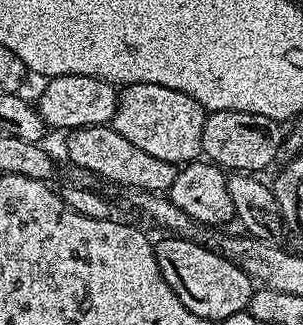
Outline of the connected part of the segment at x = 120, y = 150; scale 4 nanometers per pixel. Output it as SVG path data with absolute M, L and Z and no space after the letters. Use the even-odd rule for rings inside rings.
M112 125L88 126L72 131L68 135L69 143L65 150L74 163L76 169L84 170L86 175L98 174L105 182L114 182L117 186L126 186L132 192L144 192L146 194L160 195L168 192L171 184L175 184L175 176L178 167L173 166L167 160L155 160L147 152L135 148L124 136L119 136Z

